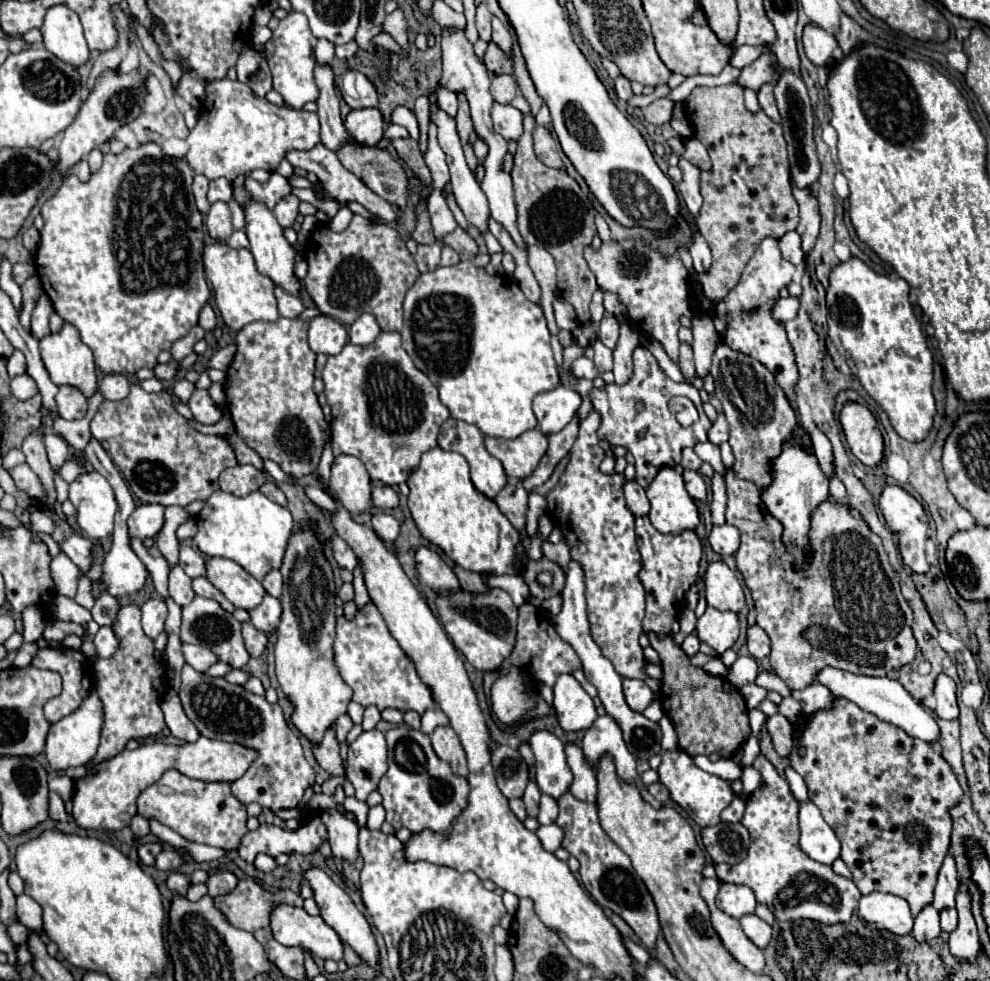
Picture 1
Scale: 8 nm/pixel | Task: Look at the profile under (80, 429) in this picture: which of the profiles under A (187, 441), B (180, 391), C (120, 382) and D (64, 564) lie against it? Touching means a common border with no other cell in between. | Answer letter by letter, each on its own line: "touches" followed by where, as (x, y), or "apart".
A: touches (92, 419)
B: apart
C: touches (101, 394)
D: apart

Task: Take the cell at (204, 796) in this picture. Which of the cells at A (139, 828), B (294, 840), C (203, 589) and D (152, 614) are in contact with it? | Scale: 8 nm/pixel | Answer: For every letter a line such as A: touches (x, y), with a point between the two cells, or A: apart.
A: touches (142, 816)
B: touches (240, 839)
C: apart
D: apart

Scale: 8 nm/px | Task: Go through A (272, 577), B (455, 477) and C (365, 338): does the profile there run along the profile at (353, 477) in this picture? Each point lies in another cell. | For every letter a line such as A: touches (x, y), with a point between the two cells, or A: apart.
A: apart
B: apart
C: apart

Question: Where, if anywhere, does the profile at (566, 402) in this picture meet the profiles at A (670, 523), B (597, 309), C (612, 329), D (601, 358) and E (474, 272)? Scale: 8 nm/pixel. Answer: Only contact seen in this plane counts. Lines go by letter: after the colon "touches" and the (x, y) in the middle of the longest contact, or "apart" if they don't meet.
A: apart
B: apart
C: apart
D: apart
E: touches (532, 401)

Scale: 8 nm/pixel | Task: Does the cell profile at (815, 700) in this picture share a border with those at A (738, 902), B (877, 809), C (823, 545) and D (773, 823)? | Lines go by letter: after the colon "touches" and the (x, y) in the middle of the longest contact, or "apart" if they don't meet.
A: apart
B: touches (822, 708)
C: touches (802, 688)
D: apart

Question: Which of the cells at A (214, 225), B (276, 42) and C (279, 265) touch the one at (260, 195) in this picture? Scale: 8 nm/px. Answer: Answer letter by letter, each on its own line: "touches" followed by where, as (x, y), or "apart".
A: apart
B: apart
C: touches (255, 200)

